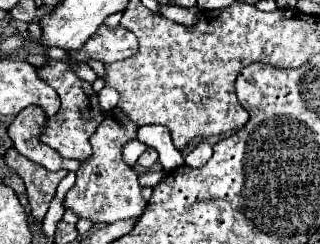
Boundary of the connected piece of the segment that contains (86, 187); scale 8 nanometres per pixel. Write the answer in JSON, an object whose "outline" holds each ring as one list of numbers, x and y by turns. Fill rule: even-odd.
{"outline":[[119,108,105,114,105,120,97,126,91,136,93,154,77,170,77,182,65,196,65,208,71,208,79,218,89,218,99,224,113,224,117,220,137,218,143,214,147,202,141,196,137,174,133,166,123,160,123,146,137,138,137,124,129,120]]}

